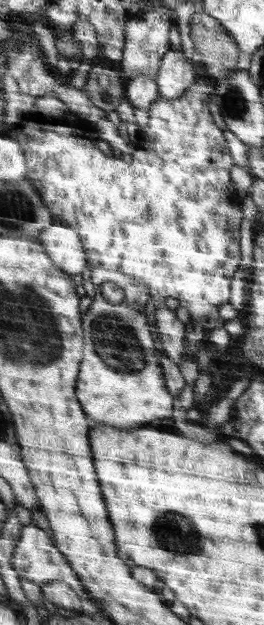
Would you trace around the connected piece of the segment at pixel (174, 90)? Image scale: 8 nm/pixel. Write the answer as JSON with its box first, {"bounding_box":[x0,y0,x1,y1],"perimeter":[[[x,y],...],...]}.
{"bounding_box":[156,47,197,98],"perimeter":[[[170,47],[163,56],[156,79],[160,97],[181,98],[190,86],[196,85],[197,80],[194,59],[188,59],[182,50]]]}

